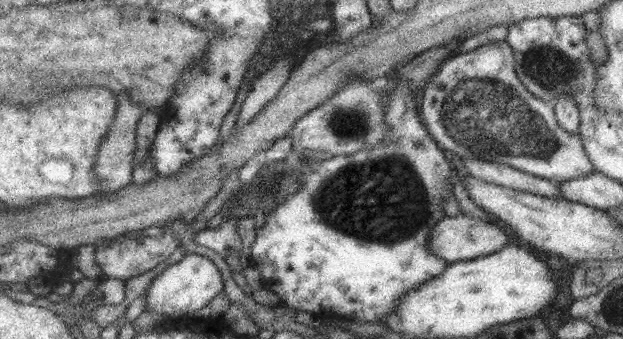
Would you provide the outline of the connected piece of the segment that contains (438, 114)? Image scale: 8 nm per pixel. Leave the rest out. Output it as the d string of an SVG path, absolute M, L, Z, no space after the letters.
M491 40L468 52L445 59L435 75L431 75L421 98L417 101L419 117L433 141L457 156L493 161L508 165L532 176L548 180L567 181L585 177L594 171L581 138L559 127L551 103L539 99L525 89L514 70L513 50L505 40Z

